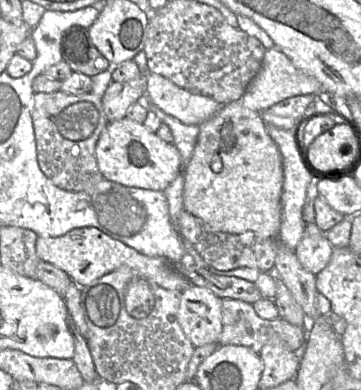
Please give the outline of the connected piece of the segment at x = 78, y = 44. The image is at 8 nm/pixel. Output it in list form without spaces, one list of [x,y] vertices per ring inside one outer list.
[[[72,26],[64,33],[62,39],[62,57],[73,71],[92,77],[112,68],[113,65],[94,46],[88,29],[82,26]]]

